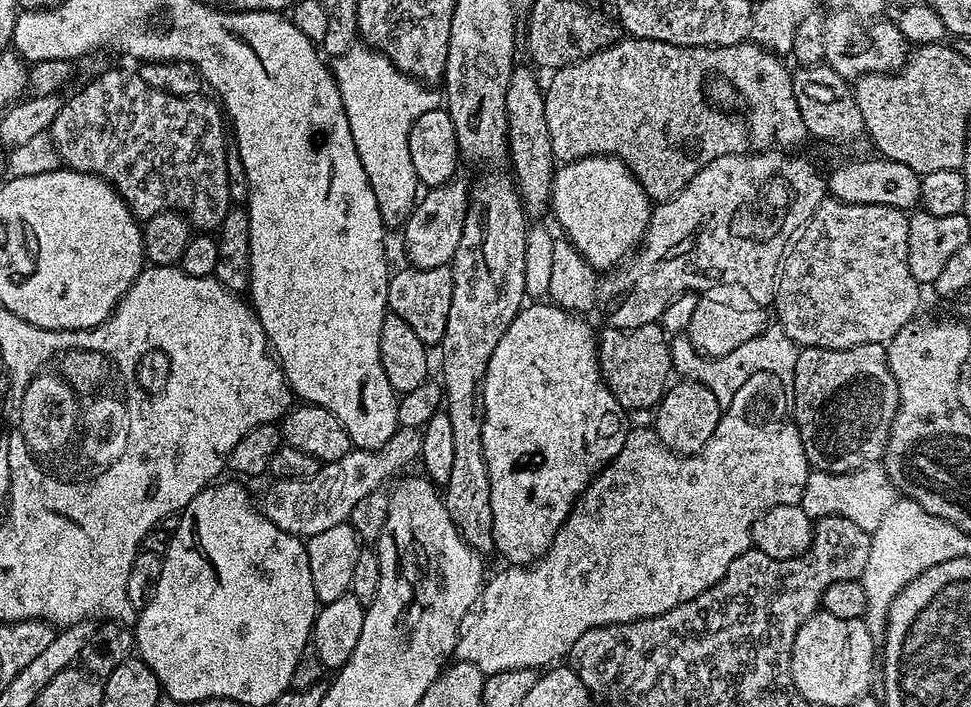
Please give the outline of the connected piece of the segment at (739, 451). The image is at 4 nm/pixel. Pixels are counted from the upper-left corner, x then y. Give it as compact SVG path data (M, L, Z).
M725 411L720 417L718 422L718 430L714 430L714 434L710 438L710 442L706 442L704 451L699 456L681 456L679 452L671 452L663 442L658 438L658 434L651 427L648 428L632 428L629 431L627 438L624 440L622 450L615 456L606 467L600 469L596 473L596 477L588 483L582 495L576 500L576 505L570 510L568 515L568 521L558 530L558 534L554 534L554 542L546 550L546 554L538 560L532 561L527 566L504 566L497 576L489 575L483 588L480 589L480 602L476 604L466 614L466 618L462 618L460 623L460 635L456 638L456 650L454 653L456 660L465 660L471 664L476 664L481 668L485 674L491 674L494 672L501 672L502 670L518 670L519 668L534 668L537 670L547 669L555 660L560 660L569 655L574 646L574 642L578 642L578 638L582 638L582 634L586 634L586 630L591 628L605 628L608 624L625 624L631 620L645 620L646 618L654 618L655 616L661 616L666 614L670 610L674 610L674 606L678 606L682 602L690 602L694 598L698 598L698 594L702 594L710 586L714 586L720 581L726 574L726 570L730 570L730 562L734 562L734 558L738 558L743 552L749 551L753 547L752 543L752 524L759 516L764 516L774 506L786 506L787 504L799 504L802 494L806 490L806 478L810 471L810 465L806 458L806 450L802 446L802 438L800 437L800 431L797 428L752 428L749 424L744 424L744 420L740 420L740 412L727 412Z

